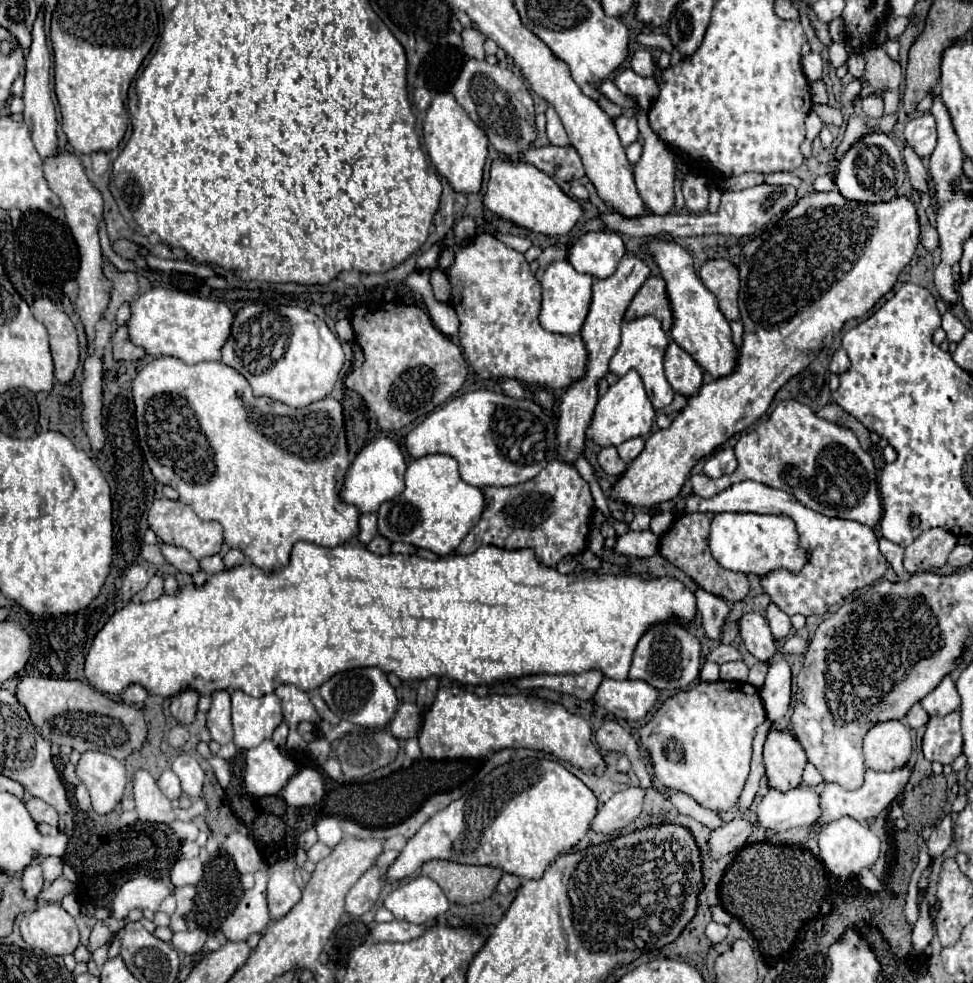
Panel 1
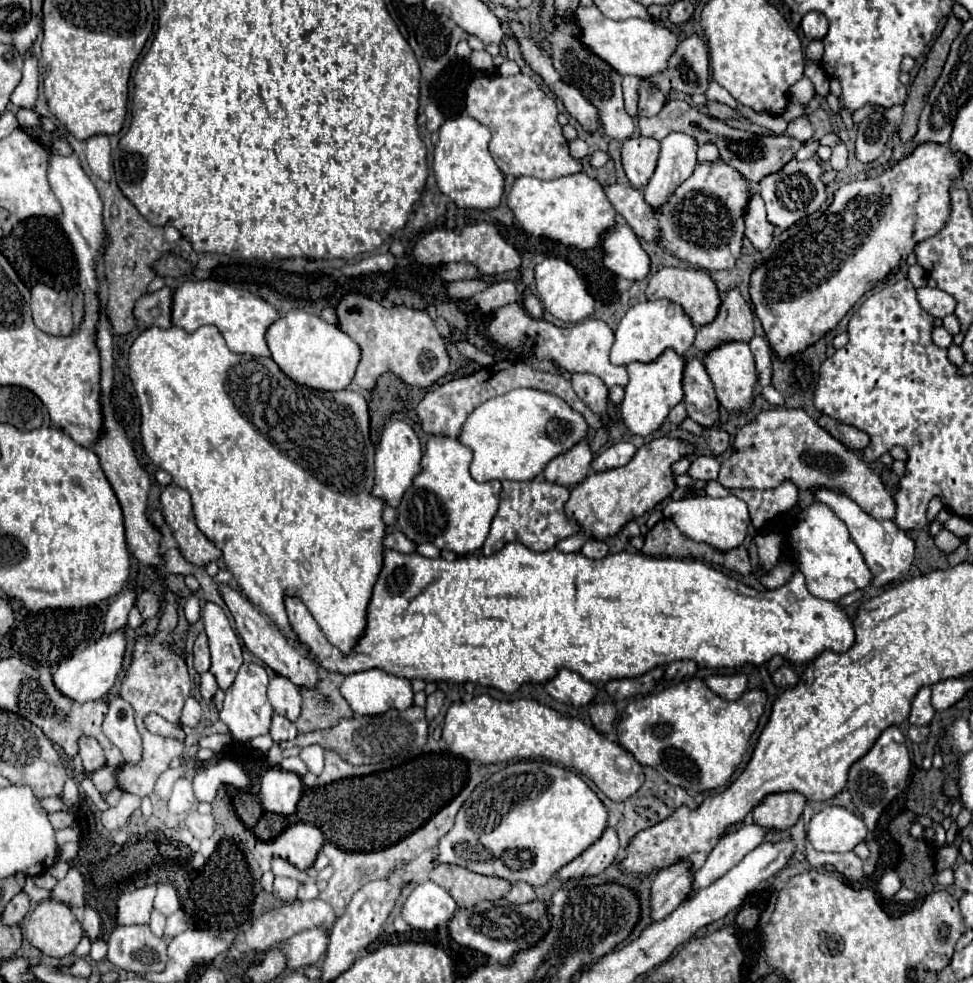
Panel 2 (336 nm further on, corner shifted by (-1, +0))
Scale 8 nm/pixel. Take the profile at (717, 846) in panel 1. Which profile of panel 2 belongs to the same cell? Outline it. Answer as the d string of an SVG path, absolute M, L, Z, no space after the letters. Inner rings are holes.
M678 861L660 869L652 881L652 919L660 921L674 911L688 897L692 885L694 873L688 861Z

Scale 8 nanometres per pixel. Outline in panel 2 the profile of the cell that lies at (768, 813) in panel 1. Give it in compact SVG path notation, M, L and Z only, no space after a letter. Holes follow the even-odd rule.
M742 823L736 831L726 833L710 853L708 861L702 865L702 869L696 871L694 891L708 887L716 879L720 879L726 871L730 871L730 867L740 863L746 853L758 847L758 843L762 843L764 837L766 837L766 829L756 823L750 825Z

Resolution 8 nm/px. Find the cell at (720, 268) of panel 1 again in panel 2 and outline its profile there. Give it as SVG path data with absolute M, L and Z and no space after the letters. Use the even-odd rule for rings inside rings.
M730 289L720 303L712 323L698 327L694 347L702 353L724 341L750 341L754 337L754 315L738 289Z

